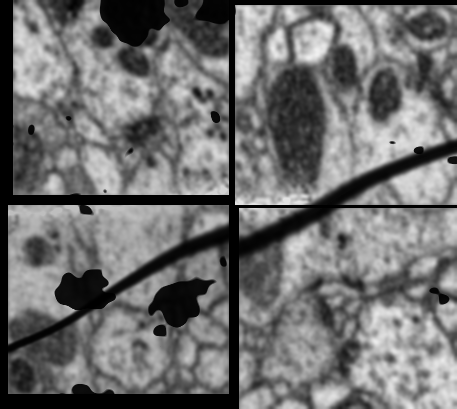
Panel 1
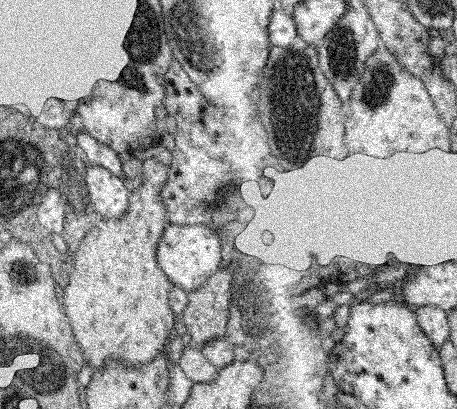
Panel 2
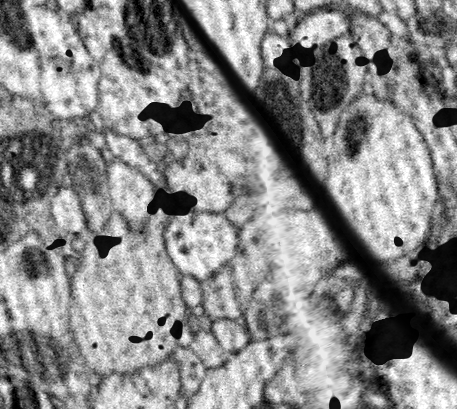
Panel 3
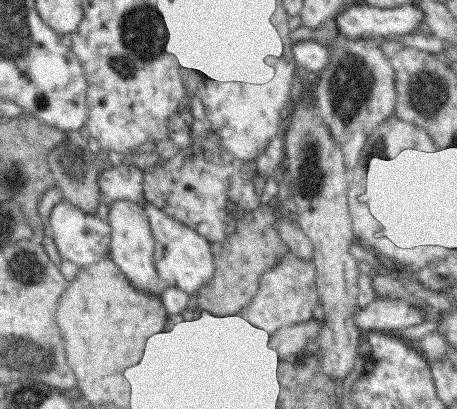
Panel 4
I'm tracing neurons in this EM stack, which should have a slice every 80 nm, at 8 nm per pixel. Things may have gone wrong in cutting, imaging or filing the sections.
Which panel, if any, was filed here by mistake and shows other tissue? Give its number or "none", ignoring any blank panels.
none

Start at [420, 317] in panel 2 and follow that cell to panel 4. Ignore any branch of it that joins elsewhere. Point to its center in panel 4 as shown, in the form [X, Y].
[448, 384]

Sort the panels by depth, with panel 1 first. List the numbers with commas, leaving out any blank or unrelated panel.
1, 2, 3, 4

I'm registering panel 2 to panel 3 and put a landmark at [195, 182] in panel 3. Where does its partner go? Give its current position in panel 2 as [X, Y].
[176, 201]

